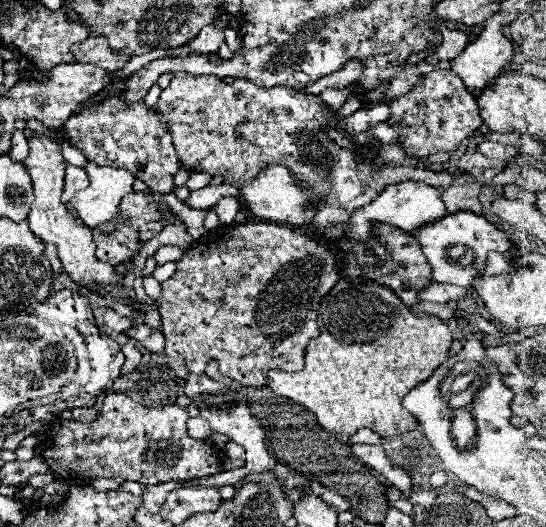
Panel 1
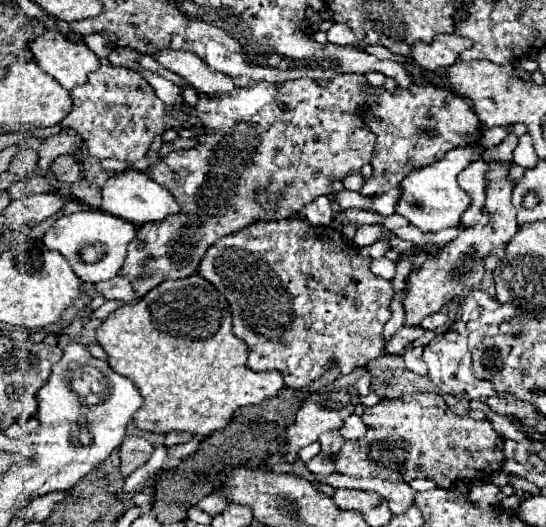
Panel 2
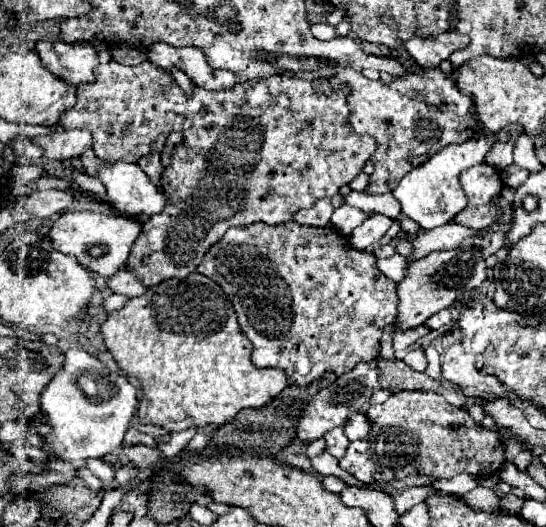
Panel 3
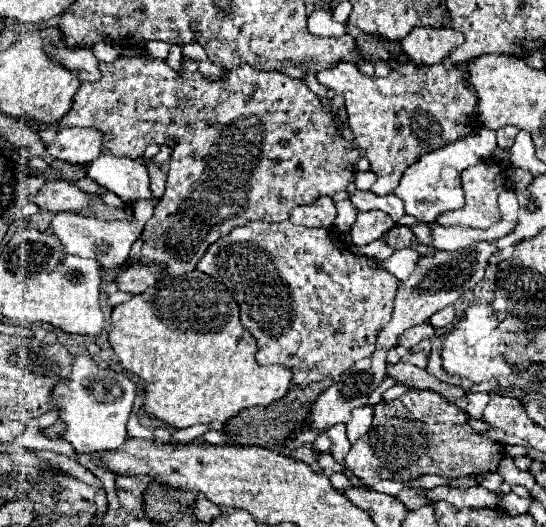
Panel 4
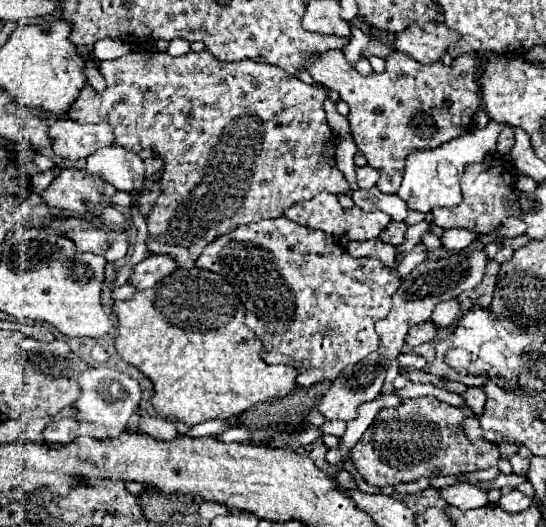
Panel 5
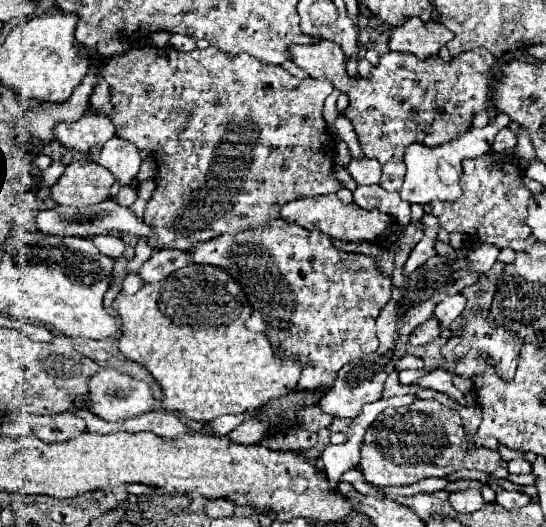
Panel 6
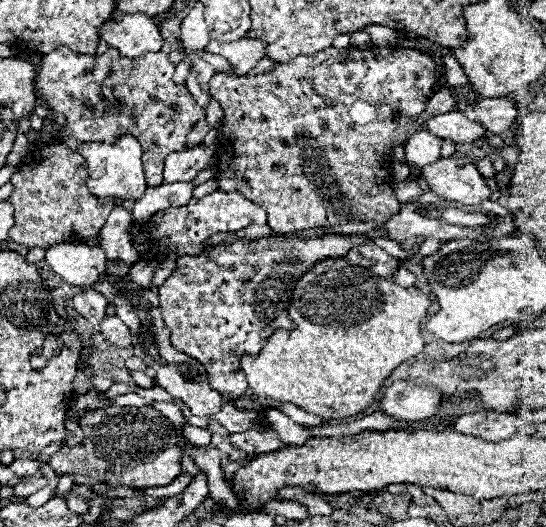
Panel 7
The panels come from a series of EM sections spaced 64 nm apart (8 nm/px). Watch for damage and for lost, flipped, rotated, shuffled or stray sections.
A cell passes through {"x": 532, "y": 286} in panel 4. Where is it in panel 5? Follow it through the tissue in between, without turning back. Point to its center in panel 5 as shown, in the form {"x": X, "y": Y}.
{"x": 539, "y": 282}

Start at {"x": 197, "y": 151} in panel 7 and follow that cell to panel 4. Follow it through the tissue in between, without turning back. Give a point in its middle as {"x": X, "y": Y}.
{"x": 364, "y": 181}

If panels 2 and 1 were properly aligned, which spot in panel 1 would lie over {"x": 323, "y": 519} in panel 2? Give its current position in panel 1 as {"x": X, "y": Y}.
{"x": 222, "y": 519}

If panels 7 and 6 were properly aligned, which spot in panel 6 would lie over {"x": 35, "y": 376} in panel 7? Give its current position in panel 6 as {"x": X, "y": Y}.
{"x": 510, "y": 376}

